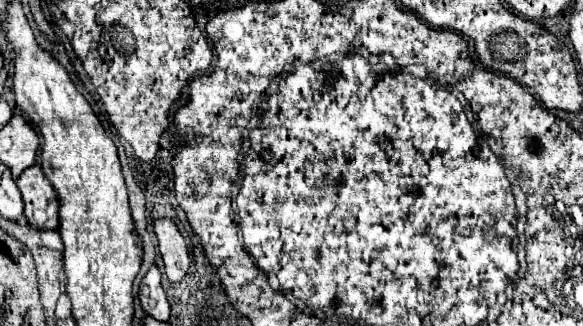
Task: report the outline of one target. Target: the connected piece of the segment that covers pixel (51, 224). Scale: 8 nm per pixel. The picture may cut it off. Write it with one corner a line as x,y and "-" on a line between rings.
38,164
26,168
16,180
22,200
24,216
30,226
38,230
56,230
58,228
58,198
54,188
42,174

